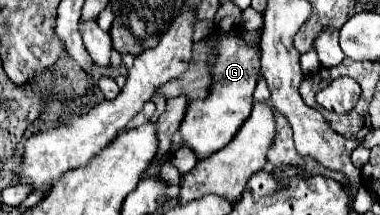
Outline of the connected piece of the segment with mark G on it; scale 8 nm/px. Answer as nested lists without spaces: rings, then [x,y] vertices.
[[[234,32],[218,36],[218,58],[212,60],[212,90],[206,100],[192,100],[188,104],[186,116],[180,124],[180,134],[184,138],[184,144],[196,152],[198,160],[208,158],[212,152],[222,150],[234,134],[240,130],[240,126],[246,122],[246,118],[252,112],[252,92],[256,88],[258,76],[260,76],[260,54],[254,46],[246,44],[240,36],[234,36]]]

